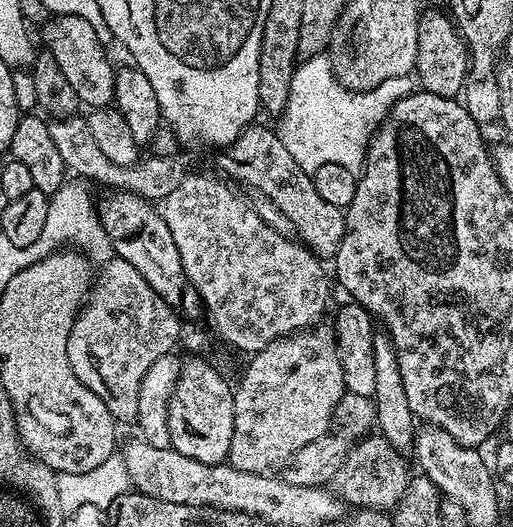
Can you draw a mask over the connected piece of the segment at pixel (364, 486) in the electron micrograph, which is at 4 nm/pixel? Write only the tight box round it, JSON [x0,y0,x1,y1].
[330,435,410,511]

